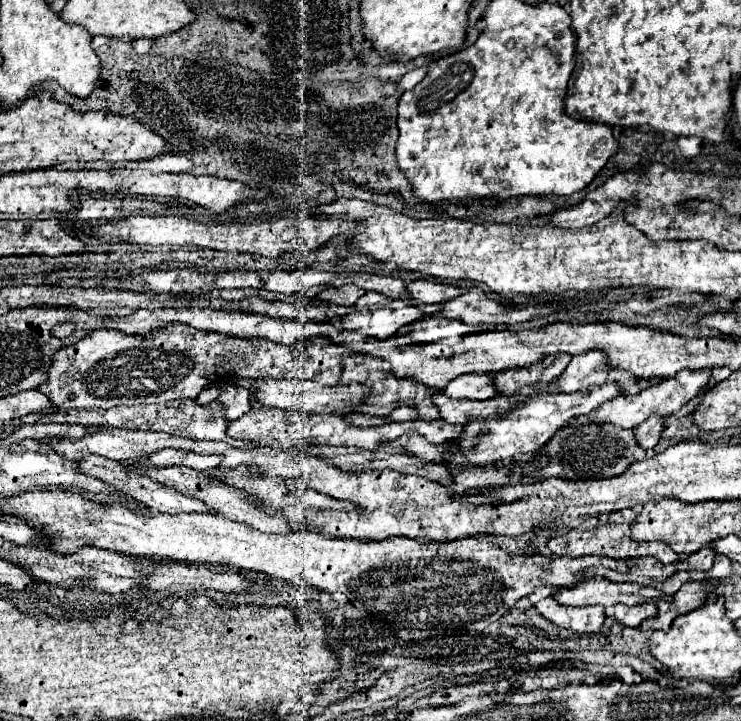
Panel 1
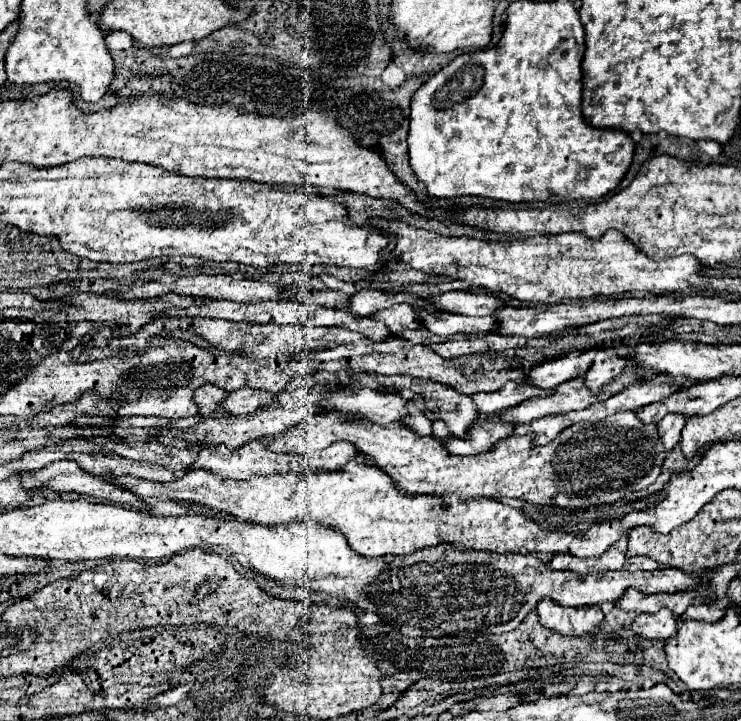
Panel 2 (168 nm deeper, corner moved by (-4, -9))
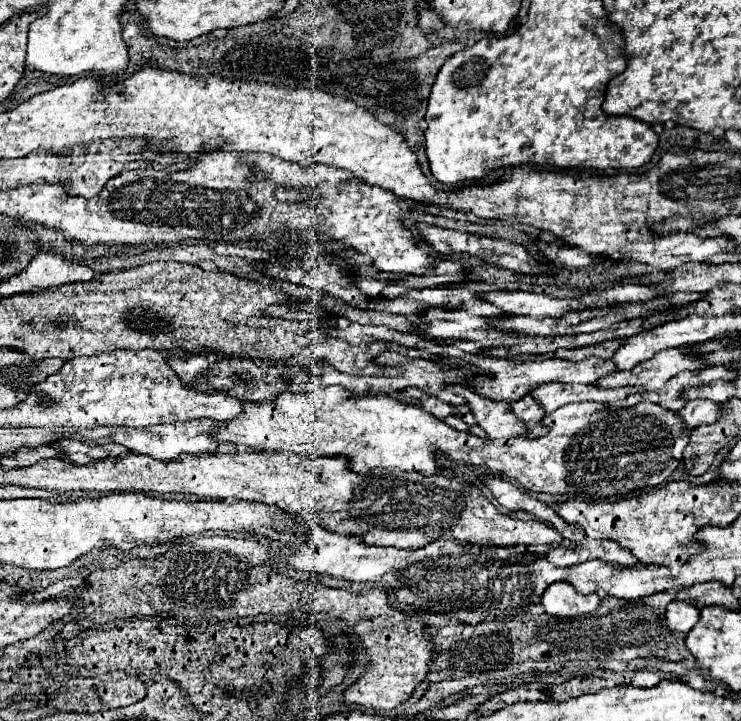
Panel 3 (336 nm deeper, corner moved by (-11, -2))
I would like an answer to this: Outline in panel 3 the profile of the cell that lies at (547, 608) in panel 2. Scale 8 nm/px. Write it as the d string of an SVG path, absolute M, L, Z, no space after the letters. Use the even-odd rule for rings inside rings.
M567 583L549 585L541 597L545 611L553 617L579 617L585 611L595 611L601 603L599 595L579 595Z

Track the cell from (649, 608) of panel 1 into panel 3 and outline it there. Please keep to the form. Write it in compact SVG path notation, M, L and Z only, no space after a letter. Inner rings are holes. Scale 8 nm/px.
M671 601L665 609L665 625L671 631L689 633L699 619L699 609L687 601Z

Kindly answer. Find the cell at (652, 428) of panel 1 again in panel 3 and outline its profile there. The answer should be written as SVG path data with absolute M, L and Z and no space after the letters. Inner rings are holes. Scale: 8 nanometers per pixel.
M689 401L681 411L677 411L679 417L683 417L683 423L687 429L695 429L705 423L715 423L719 419L719 407L713 401Z

